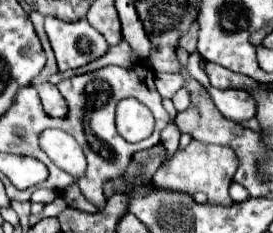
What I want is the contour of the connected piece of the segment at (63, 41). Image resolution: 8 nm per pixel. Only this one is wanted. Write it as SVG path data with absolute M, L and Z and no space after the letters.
M47 16L45 32L53 46L59 72L65 72L69 68L81 68L101 58L109 50L105 38L95 28L91 28L87 20L63 22L59 18Z

